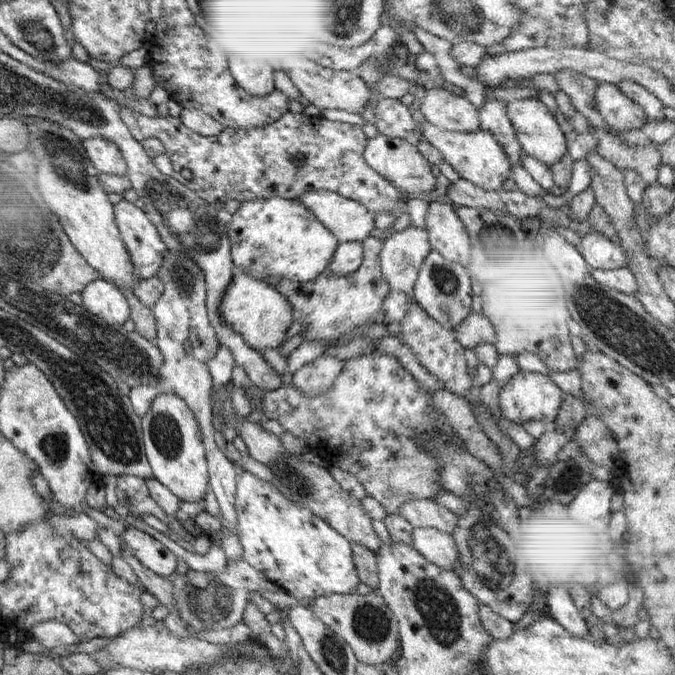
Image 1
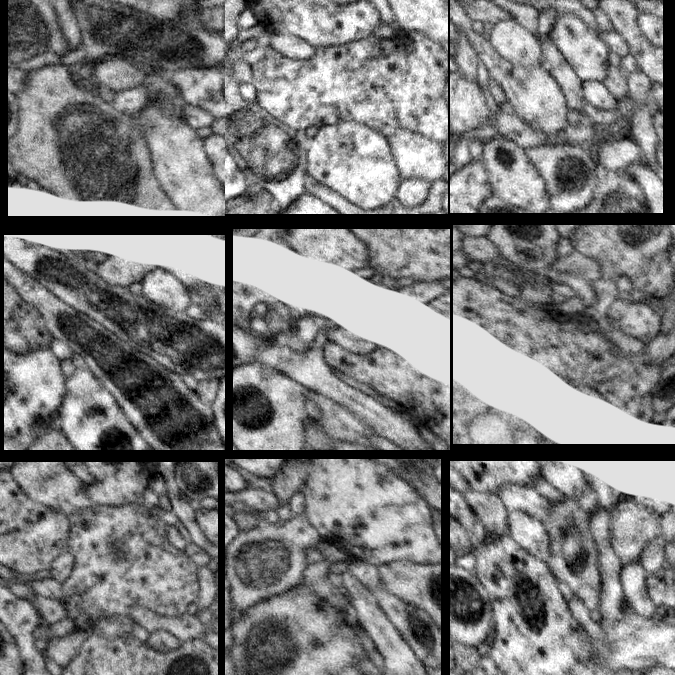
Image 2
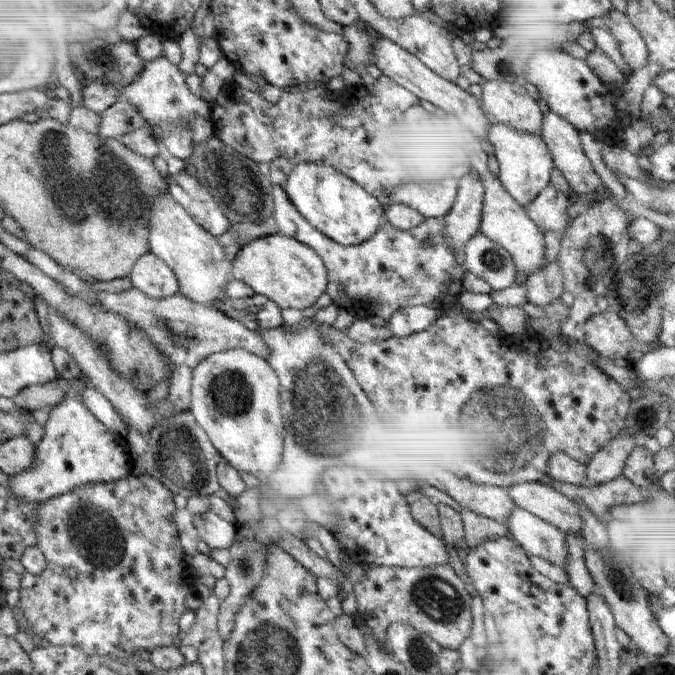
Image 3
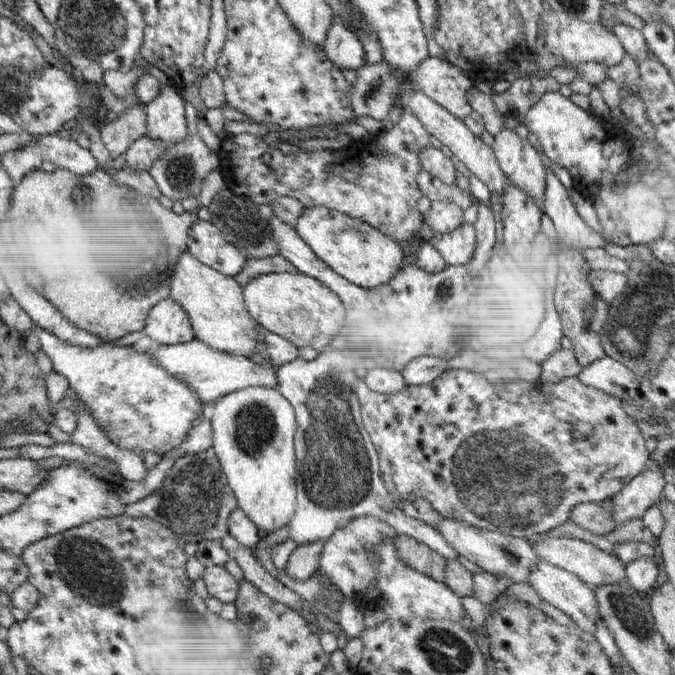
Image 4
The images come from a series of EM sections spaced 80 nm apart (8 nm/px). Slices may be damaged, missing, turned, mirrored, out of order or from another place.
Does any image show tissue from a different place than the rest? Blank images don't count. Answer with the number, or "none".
none

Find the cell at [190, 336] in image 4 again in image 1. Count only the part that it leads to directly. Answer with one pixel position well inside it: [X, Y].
[103, 298]

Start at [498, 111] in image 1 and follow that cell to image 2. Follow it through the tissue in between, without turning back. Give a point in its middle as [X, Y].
[554, 63]

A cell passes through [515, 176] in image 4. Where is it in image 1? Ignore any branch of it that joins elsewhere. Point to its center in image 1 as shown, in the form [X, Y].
[448, 110]

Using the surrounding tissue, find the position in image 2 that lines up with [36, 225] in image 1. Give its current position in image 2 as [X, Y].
[120, 165]

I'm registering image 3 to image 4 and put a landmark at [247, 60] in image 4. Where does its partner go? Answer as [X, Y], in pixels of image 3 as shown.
[247, 17]

